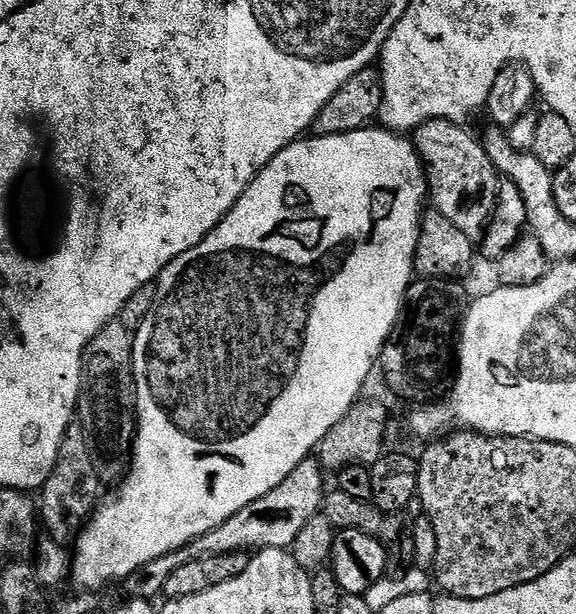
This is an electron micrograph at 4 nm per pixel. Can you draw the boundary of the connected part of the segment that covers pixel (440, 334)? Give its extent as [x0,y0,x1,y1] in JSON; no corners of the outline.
[379,279,470,403]

